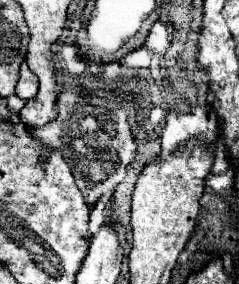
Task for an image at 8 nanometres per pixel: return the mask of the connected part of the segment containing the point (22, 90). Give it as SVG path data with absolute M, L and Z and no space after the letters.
M24 62L22 68L20 68L20 80L18 80L18 86L16 86L16 94L20 98L30 100L32 96L36 96L36 92L38 92L38 76Z

